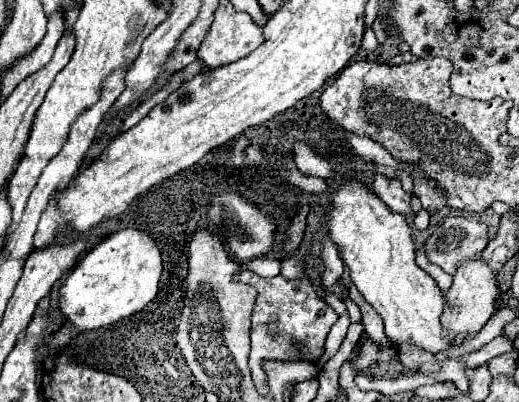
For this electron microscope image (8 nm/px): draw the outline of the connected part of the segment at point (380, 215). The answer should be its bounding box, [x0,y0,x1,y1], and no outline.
[330,174,464,374]

